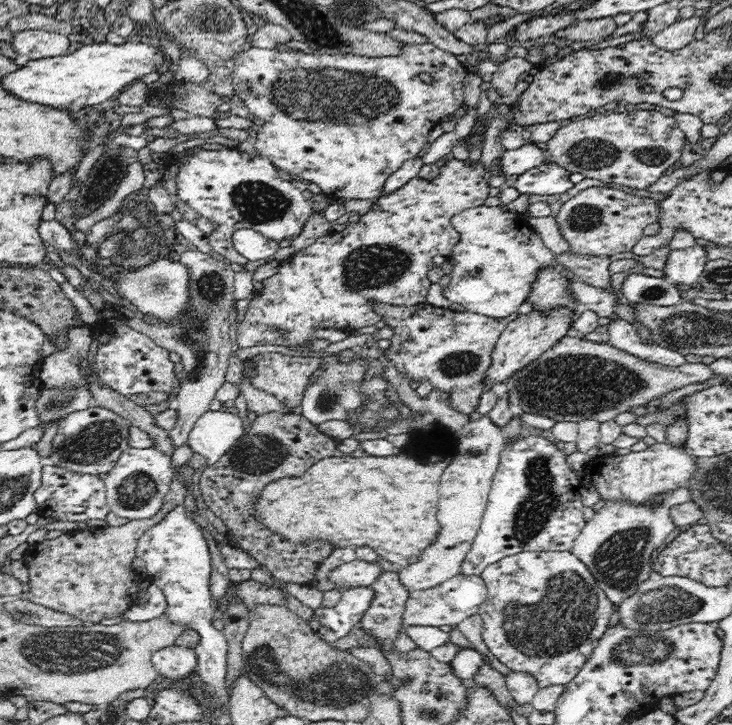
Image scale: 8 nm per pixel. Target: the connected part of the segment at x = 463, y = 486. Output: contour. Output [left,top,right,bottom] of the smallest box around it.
[398,415,506,593]

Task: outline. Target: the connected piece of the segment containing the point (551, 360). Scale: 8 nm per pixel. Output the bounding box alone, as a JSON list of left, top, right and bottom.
[501,337,714,423]

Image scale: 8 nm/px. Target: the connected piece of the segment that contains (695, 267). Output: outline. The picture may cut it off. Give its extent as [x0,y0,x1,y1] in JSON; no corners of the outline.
[663,245,707,287]

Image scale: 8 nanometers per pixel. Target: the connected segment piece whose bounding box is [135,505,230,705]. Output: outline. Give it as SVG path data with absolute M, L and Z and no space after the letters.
M179 505L175 506L169 513L166 513L165 518L159 524L150 528L139 539L135 555L144 560L149 579L164 593L167 602L164 615L167 619L174 624L187 624L188 629L195 630L199 634L200 644L195 647L198 660L198 668L196 668L198 678L202 680L203 688L209 693L211 701L213 700L213 702L219 705L228 705L230 691L228 691L225 683L228 668L228 643L214 616L216 601L212 600L212 593L210 593L209 589L212 568L211 554L200 527L189 519L186 512L187 510L183 505Z

